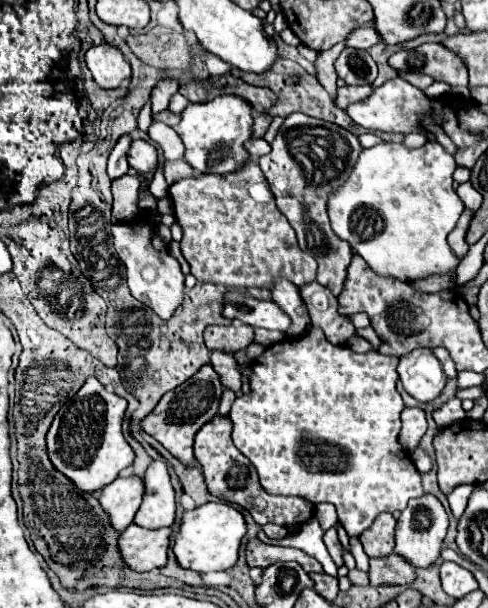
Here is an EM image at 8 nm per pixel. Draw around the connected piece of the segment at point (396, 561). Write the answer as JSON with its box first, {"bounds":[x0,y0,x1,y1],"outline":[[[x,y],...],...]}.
{"bounds":[368,554,416,586],"outline":[[[396,554],[388,558],[372,558],[368,574],[372,586],[398,586],[412,584],[416,580],[414,568]]]}

